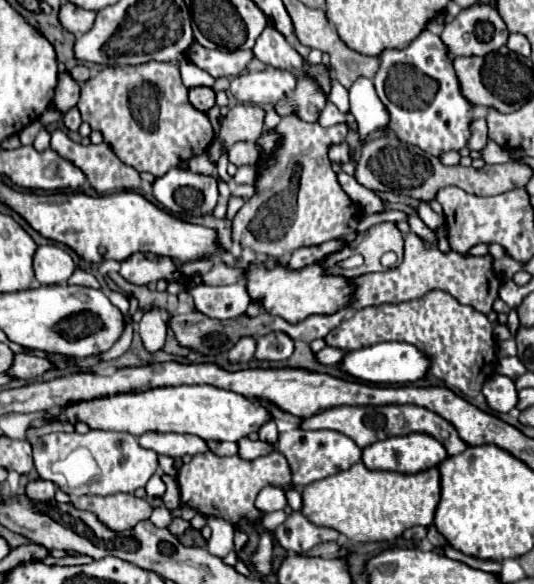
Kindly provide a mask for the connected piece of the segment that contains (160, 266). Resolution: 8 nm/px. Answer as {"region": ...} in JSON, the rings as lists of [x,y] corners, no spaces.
{"region":[[[137,252],[135,256],[123,260],[119,274],[133,284],[151,284],[151,282],[167,280],[169,284],[179,282],[187,290],[203,284],[201,274],[193,274],[191,278],[185,278],[181,272],[181,264],[171,260],[169,256],[147,256],[143,252]]]}

